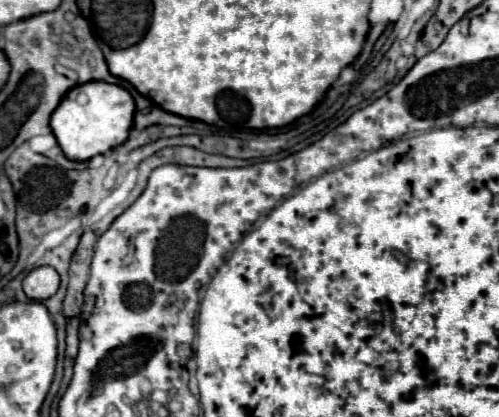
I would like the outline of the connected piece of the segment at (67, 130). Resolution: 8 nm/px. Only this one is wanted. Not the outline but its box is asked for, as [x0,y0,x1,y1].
[50,82,134,162]

